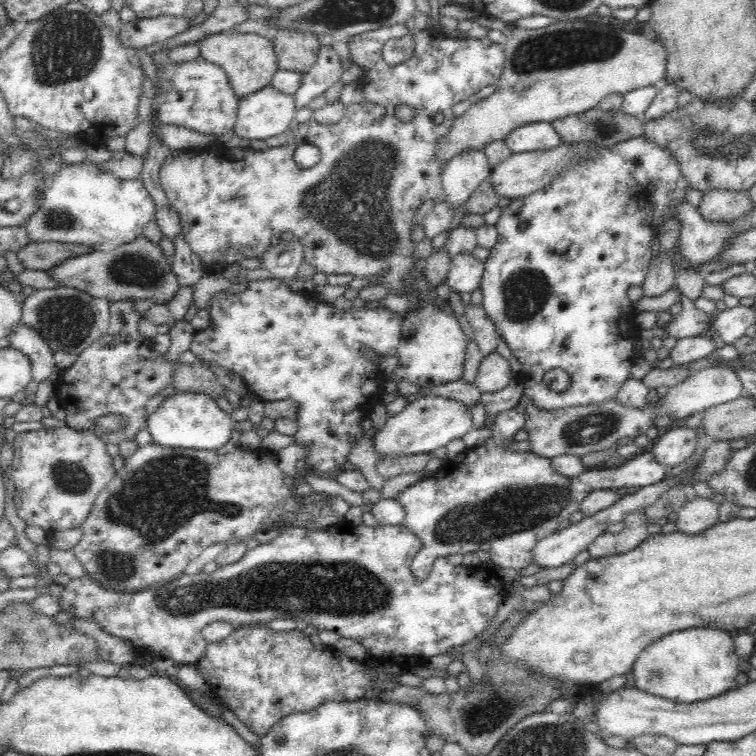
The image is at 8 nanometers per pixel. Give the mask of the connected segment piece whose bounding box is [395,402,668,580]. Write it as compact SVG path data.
M518 402L514 408L510 408L510 410L506 410L504 412L503 417L496 418L493 422L494 426L492 428L492 436L482 444L482 446L478 446L472 449L466 449L462 453L457 454L452 459L448 459L444 461L443 465L438 469L436 473L431 476L425 476L420 479L414 485L408 486L403 492L400 492L395 499L403 505L405 510L405 519L403 525L406 528L409 528L420 540L423 544L422 548L418 551L418 554L412 559L410 565L410 573L413 575L415 580L426 580L429 578L431 567L434 562L434 558L436 556L447 556L449 554L466 554L466 552L476 552L476 550L486 550L486 552L490 552L491 560L490 562L494 564L495 569L497 571L505 569L505 568L513 568L517 572L520 571L521 568L526 568L529 564L533 562L533 550L538 541L541 541L544 537L551 535L553 532L559 530L558 525L562 520L568 519L572 512L576 512L579 510L580 504L582 500L584 500L585 496L593 493L594 490L602 490L602 489L613 489L619 492L623 492L630 486L638 486L645 487L648 485L656 484L662 480L667 478L668 472L666 471L666 467L656 460L656 457L653 453L650 452L639 452L632 459L626 459L624 464L620 464L620 466L616 466L615 468L608 469L598 469L596 467L592 467L590 469L585 469L582 474L578 476L576 479L566 479L562 478L551 465L551 461L547 460L545 457L538 456L537 454L530 452L516 452L513 450L513 444L516 442L514 436L526 426L526 409L523 405Z

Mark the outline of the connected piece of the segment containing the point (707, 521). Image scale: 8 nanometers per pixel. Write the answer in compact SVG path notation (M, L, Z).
M694 497L681 507L676 520L677 530L686 534L700 534L719 521L719 504L712 498Z

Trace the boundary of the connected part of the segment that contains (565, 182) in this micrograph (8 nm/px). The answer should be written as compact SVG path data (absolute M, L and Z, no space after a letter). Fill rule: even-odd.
M644 137L629 138L619 142L610 148L600 148L597 150L595 159L587 163L580 163L573 169L568 169L563 175L554 179L546 188L537 190L535 193L525 197L513 199L508 207L501 210L501 215L495 223L498 233L497 243L490 249L489 257L485 260L485 269L479 286L482 290L482 306L486 310L488 318L494 322L496 331L503 341L508 344L512 355L522 363L522 371L515 376L525 388L525 394L532 399L532 405L538 410L558 410L561 408L595 405L610 399L614 399L616 393L626 380L631 379L631 368L639 358L635 354L634 344L638 334L634 334L634 328L639 325L636 322L637 315L631 310L631 302L628 299L628 290L634 285L640 287L644 281L644 273L648 269L648 264L652 260L650 253L650 240L657 229L670 218L668 204L684 199L684 190L689 186L688 181L678 169L676 157L668 151ZM520 222L526 222L526 229L520 231ZM561 368L568 373L571 384L563 391L552 391L543 384L543 375L550 369Z

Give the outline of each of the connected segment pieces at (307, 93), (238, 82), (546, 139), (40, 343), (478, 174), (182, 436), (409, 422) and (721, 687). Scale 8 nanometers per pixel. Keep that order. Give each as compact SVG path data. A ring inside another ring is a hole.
M321 45L316 62L302 75L294 99L296 107L302 109L310 101L326 92L333 84L340 81L344 69L340 56L330 45Z
M223 31L207 35L201 39L198 45L200 47L198 57L224 69L224 73L230 81L230 87L237 98L249 96L260 90L262 86L270 84L273 74L279 69L271 39L256 33Z
M533 122L518 126L503 141L513 153L552 149L563 142L549 122Z
M22 323L8 336L8 340L10 347L20 350L30 359L34 381L42 383L50 379L57 368L55 352L50 349L38 330Z
M462 150L443 166L441 183L444 200L451 206L462 206L490 174L491 168L483 150Z
M176 393L165 398L155 413L147 416L147 427L152 436L152 443L158 446L218 450L230 442L234 421L218 407L212 397L204 393Z
M419 396L412 403L407 403L401 412L386 419L384 427L374 438L374 445L376 445L374 449L376 449L379 456L433 453L445 448L449 442L455 439L462 439L463 436L473 430L472 426L472 413L470 408L463 402L446 397Z
M692 626L674 630L649 644L638 655L631 671L638 690L679 703L692 703L736 689L734 678L741 661L729 631Z

